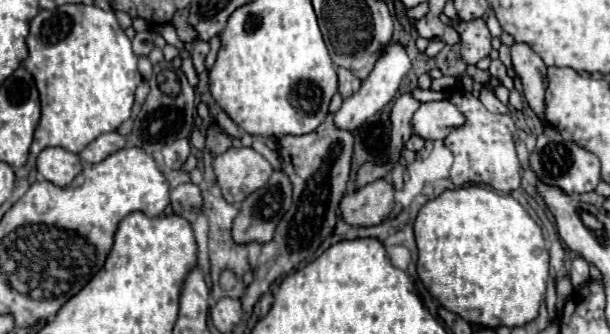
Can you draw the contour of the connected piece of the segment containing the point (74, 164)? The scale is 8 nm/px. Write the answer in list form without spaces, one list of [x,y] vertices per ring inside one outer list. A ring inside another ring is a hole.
[[[48,147],[38,155],[36,169],[46,181],[66,187],[82,171],[82,163],[76,153],[64,151],[62,147]]]

